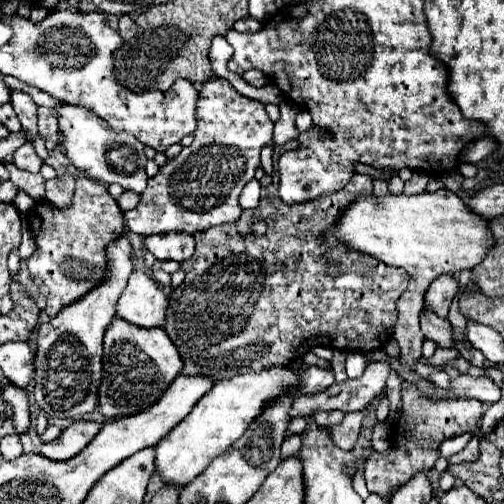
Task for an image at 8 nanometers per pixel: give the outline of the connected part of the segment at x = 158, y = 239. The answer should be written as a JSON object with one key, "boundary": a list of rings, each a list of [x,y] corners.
{"boundary":[[[176,231],[166,235],[148,235],[146,237],[146,249],[158,259],[158,261],[184,261],[194,253],[194,237],[192,235],[178,235]]]}

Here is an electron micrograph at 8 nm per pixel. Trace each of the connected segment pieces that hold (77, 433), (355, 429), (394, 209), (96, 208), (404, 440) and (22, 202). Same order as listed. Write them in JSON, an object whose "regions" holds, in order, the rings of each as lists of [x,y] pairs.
{"regions":[[[[76,421],[68,429],[64,429],[64,433],[58,439],[44,443],[38,453],[54,461],[72,459],[90,443],[90,439],[94,439],[98,431],[100,431],[100,425],[94,421]]],[[[356,411],[356,413],[348,413],[340,425],[330,427],[330,435],[334,437],[334,443],[338,443],[340,449],[350,451],[354,447],[360,433],[362,419],[364,419],[364,411]]],[[[440,189],[436,193],[420,193],[420,195],[386,195],[386,197],[376,197],[376,195],[360,195],[340,217],[340,221],[336,223],[334,231],[330,235],[326,235],[326,245],[336,247],[338,243],[344,243],[352,249],[364,251],[380,261],[384,261],[386,265],[394,265],[394,267],[402,267],[410,273],[410,291],[406,291],[398,303],[398,321],[394,327],[394,339],[398,341],[398,345],[402,347],[402,355],[400,355],[400,365],[404,369],[412,371],[412,365],[422,357],[422,341],[424,335],[420,333],[420,325],[418,325],[418,317],[420,311],[424,307],[424,295],[430,287],[430,283],[438,277],[438,275],[456,275],[462,269],[474,269],[484,257],[486,251],[494,245],[494,241],[490,239],[490,229],[486,227],[488,219],[476,215],[466,201],[462,201],[456,193],[452,193],[450,189]]],[[[88,177],[76,179],[76,191],[70,207],[58,209],[50,203],[40,203],[32,209],[28,221],[34,227],[36,251],[30,259],[30,273],[46,295],[46,313],[52,317],[62,307],[74,303],[106,279],[106,243],[124,233],[124,213],[112,199],[108,189]]],[[[412,383],[402,385],[402,413],[396,423],[400,441],[390,449],[388,455],[372,453],[364,465],[366,485],[370,493],[380,495],[384,501],[390,501],[390,495],[404,485],[416,471],[432,469],[440,457],[440,443],[462,433],[474,433],[478,421],[482,419],[482,403],[478,399],[426,399],[420,397],[420,391]]],[[[20,191],[20,193],[18,193],[18,197],[14,199],[14,205],[18,207],[18,211],[20,211],[20,213],[28,213],[28,211],[36,205],[36,201],[34,201],[32,197],[28,197],[24,191]]]]}

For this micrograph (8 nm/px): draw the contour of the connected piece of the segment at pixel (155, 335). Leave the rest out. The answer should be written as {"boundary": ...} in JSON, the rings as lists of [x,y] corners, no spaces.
{"boundary":[[[116,317],[104,335],[102,383],[98,387],[98,411],[106,419],[118,415],[136,415],[152,407],[166,391],[166,387],[182,371],[182,357],[164,329],[142,329]]]}

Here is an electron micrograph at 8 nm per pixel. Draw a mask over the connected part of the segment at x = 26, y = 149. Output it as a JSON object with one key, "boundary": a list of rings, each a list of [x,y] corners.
{"boundary":[[[26,143],[26,145],[22,145],[22,147],[14,153],[14,165],[16,165],[18,169],[24,169],[24,171],[30,171],[30,173],[38,173],[42,161],[40,161],[38,155],[34,153],[34,147],[32,147],[30,143]]]}

